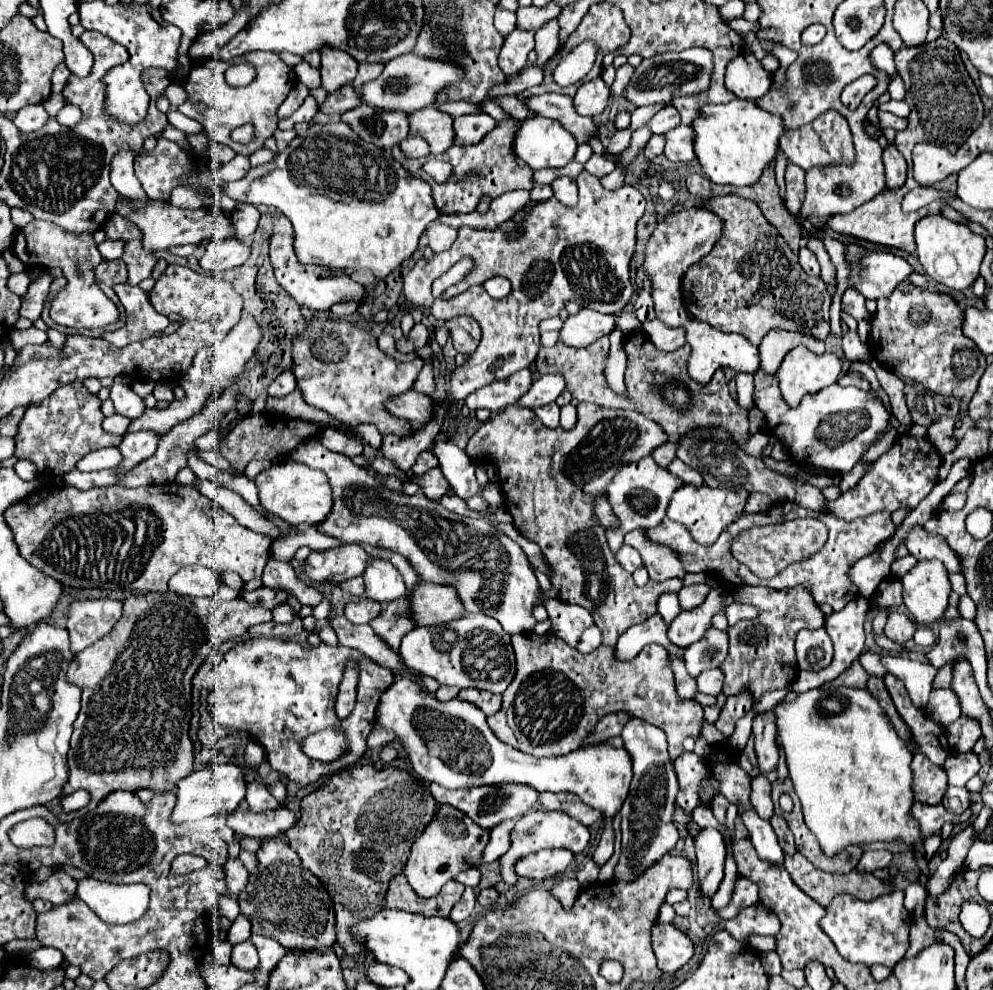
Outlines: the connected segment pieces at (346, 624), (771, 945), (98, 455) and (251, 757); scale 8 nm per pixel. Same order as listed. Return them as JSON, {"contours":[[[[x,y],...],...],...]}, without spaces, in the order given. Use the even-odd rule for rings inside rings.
{"contours":[[[[335,614],[329,616],[329,624],[337,634],[337,640],[341,642],[341,646],[349,646],[349,648],[357,648],[361,650],[367,658],[371,658],[373,662],[389,668],[389,670],[403,670],[401,658],[397,652],[393,652],[375,632],[373,628],[365,626],[355,626],[351,624],[343,614]]],[[[753,934],[751,938],[747,938],[747,945],[750,945],[753,950],[757,950],[759,953],[776,951],[775,936],[757,936],[757,934]]],[[[103,448],[87,454],[77,462],[77,470],[99,470],[99,468],[115,468],[121,462],[121,454],[117,448]]],[[[249,742],[247,744],[247,762],[251,766],[259,766],[261,762],[265,762],[265,750],[263,750],[263,746],[259,746],[257,742]]]]}

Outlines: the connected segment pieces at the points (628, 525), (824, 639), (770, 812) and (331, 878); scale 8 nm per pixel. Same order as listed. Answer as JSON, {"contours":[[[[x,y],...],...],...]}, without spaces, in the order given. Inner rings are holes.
{"contours":[[[[651,456],[649,458],[641,458],[637,462],[629,462],[629,466],[623,466],[615,474],[613,482],[609,484],[609,490],[605,490],[607,502],[611,504],[611,510],[613,510],[613,514],[619,520],[617,528],[607,528],[605,530],[609,548],[615,552],[619,546],[624,544],[624,536],[631,530],[637,530],[637,528],[645,528],[647,530],[647,528],[657,526],[665,518],[665,510],[669,506],[673,490],[677,490],[681,484],[683,482],[677,476],[673,476],[665,468],[657,466]]],[[[825,628],[801,630],[797,634],[795,652],[799,670],[821,670],[827,668],[833,658],[833,644]]],[[[758,776],[751,781],[752,805],[759,816],[770,820],[774,815],[774,804],[770,797],[771,783],[764,776]]],[[[371,762],[329,776],[313,794],[303,798],[297,826],[287,830],[289,846],[299,854],[303,866],[311,870],[327,888],[335,904],[337,944],[345,952],[349,954],[363,952],[363,946],[355,942],[353,936],[349,934],[349,926],[367,918],[369,914],[377,914],[383,908],[381,902],[385,900],[391,878],[403,872],[413,842],[417,840],[417,836],[425,832],[435,812],[437,812],[437,802],[431,796],[429,786],[425,782],[421,782],[403,768],[391,766],[377,772]]]]}

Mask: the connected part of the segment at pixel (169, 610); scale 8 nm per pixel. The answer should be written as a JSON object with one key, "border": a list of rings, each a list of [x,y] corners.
{"border":[[[147,592],[147,594],[139,594],[139,596],[131,596],[125,600],[125,608],[123,608],[123,616],[121,620],[117,622],[117,626],[113,628],[111,634],[107,634],[105,638],[101,638],[99,642],[91,644],[89,648],[85,648],[83,652],[79,652],[75,656],[75,660],[69,664],[69,670],[67,670],[67,680],[75,686],[79,686],[83,690],[83,696],[81,696],[81,712],[77,716],[77,720],[73,722],[73,736],[71,736],[71,748],[69,748],[69,768],[71,768],[71,776],[67,780],[67,784],[63,786],[63,794],[71,794],[79,788],[87,790],[91,794],[91,802],[77,810],[77,812],[63,812],[61,806],[57,804],[59,800],[55,802],[49,802],[45,806],[49,806],[49,810],[61,820],[61,822],[71,822],[73,818],[81,818],[87,810],[93,810],[109,792],[115,792],[115,790],[137,790],[137,788],[151,788],[153,792],[163,792],[163,790],[173,790],[175,788],[175,782],[181,778],[181,776],[187,776],[193,772],[193,744],[191,744],[191,738],[189,738],[189,720],[191,720],[191,680],[195,676],[195,672],[199,670],[199,666],[203,664],[203,660],[215,652],[223,642],[227,640],[235,640],[235,638],[241,638],[249,626],[255,626],[255,624],[263,624],[263,622],[269,622],[271,620],[271,612],[261,608],[261,606],[249,606],[247,602],[235,598],[231,602],[221,602],[217,598],[187,598],[187,596],[179,596],[175,592]]]}

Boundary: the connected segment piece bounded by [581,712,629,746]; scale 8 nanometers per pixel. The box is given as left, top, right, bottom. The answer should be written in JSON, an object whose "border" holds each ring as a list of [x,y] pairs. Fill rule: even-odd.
{"border":[[[621,712],[603,716],[603,718],[601,718],[601,722],[597,722],[595,730],[589,734],[589,738],[585,738],[585,742],[583,742],[581,746],[603,744],[603,742],[607,742],[609,738],[613,738],[613,736],[619,736],[627,720],[629,720],[629,716],[627,716],[627,714],[621,714]]]}

